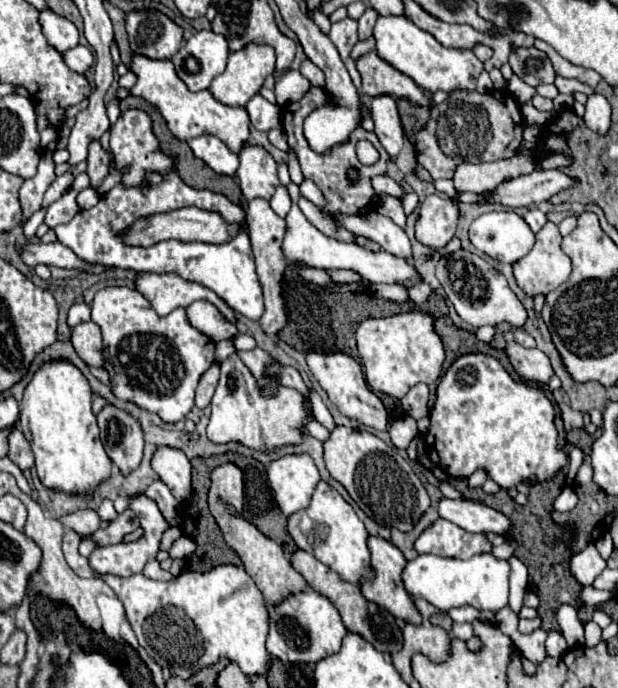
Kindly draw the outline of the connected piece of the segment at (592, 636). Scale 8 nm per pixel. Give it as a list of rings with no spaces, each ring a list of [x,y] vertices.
[[[586,622],[584,628],[586,628],[586,646],[594,648],[602,640],[602,630],[596,622]]]

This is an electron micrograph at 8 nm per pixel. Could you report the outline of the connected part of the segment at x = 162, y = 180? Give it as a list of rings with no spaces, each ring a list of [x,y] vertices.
[[[170,172],[168,176],[160,174],[148,174],[146,178],[152,186],[150,188],[138,188],[130,190],[122,184],[114,186],[106,194],[100,196],[100,202],[90,210],[80,210],[72,222],[64,226],[56,226],[54,234],[60,244],[68,246],[76,256],[80,256],[86,262],[98,262],[104,266],[114,268],[126,268],[136,272],[174,272],[186,280],[200,282],[206,288],[214,290],[230,308],[234,308],[238,314],[260,320],[264,314],[264,300],[262,300],[262,284],[256,274],[254,256],[250,238],[246,232],[238,234],[228,244],[202,244],[202,242],[158,242],[150,248],[140,246],[126,246],[122,238],[118,238],[118,232],[130,226],[134,218],[156,214],[156,212],[170,212],[184,206],[198,206],[204,210],[220,212],[222,218],[228,222],[244,222],[244,210],[242,206],[234,206],[228,198],[222,198],[222,194],[214,194],[208,190],[194,190],[186,186],[176,172]]]

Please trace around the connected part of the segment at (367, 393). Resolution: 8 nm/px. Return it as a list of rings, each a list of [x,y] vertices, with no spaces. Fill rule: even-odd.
[[[310,352],[306,356],[308,366],[316,378],[316,382],[328,392],[330,400],[338,406],[338,410],[350,418],[350,420],[358,420],[374,430],[388,430],[388,412],[384,408],[384,404],[380,402],[380,398],[376,394],[372,394],[370,386],[364,380],[364,372],[362,366],[348,354],[320,354],[320,352]]]

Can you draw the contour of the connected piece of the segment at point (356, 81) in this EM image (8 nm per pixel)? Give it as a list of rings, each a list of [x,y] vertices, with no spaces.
[[[344,18],[340,22],[334,22],[332,24],[332,30],[328,34],[328,38],[332,40],[332,44],[336,46],[342,62],[346,64],[346,68],[352,78],[353,84],[356,88],[361,87],[361,76],[356,69],[355,61],[350,58],[350,52],[352,52],[352,46],[358,42],[358,32],[356,32],[358,24],[356,20],[352,18]]]

